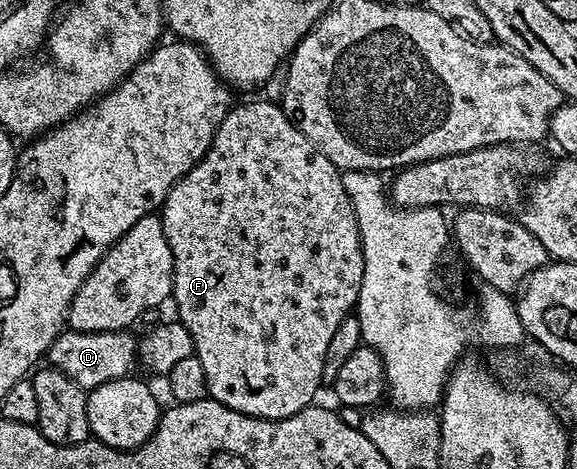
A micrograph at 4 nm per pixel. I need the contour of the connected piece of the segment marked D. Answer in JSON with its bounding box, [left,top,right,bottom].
[47,330,138,393]

